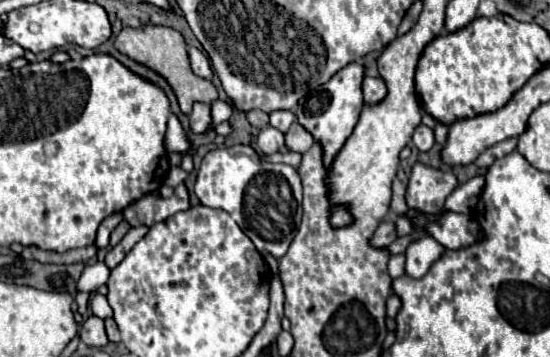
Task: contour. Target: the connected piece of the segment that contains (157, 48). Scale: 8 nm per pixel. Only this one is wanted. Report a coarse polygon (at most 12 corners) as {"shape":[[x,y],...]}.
{"shape":[[125,27],[115,47],[163,75],[183,113],[217,89],[189,67],[183,35]]}

